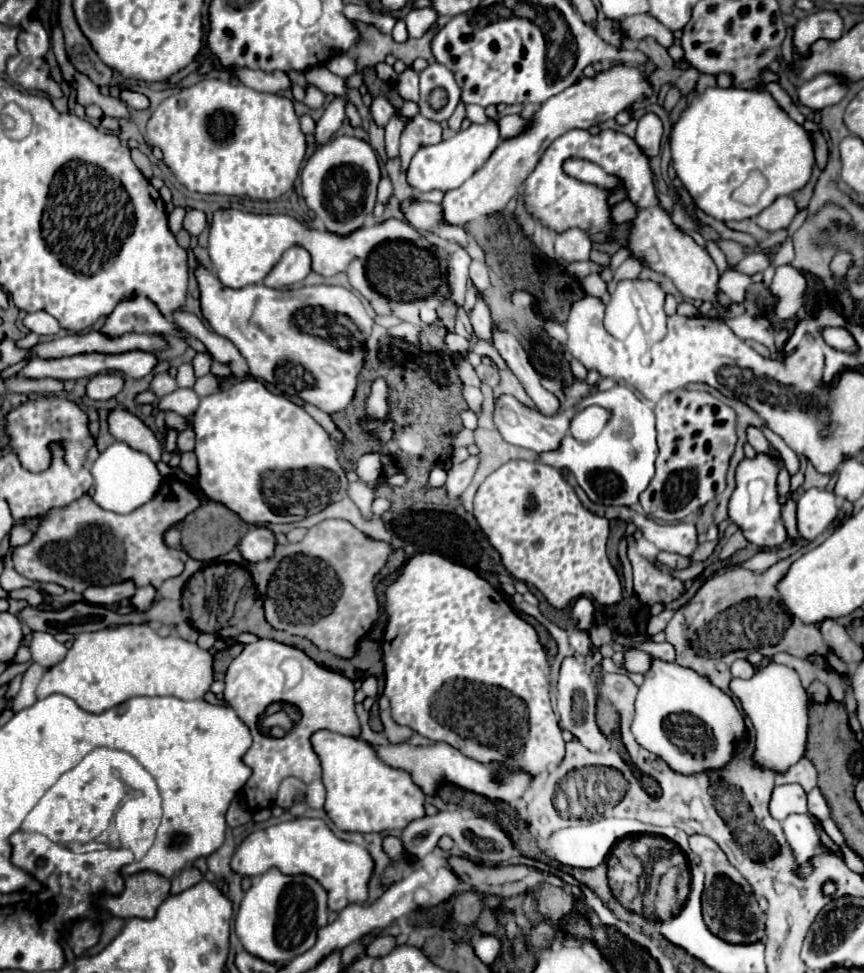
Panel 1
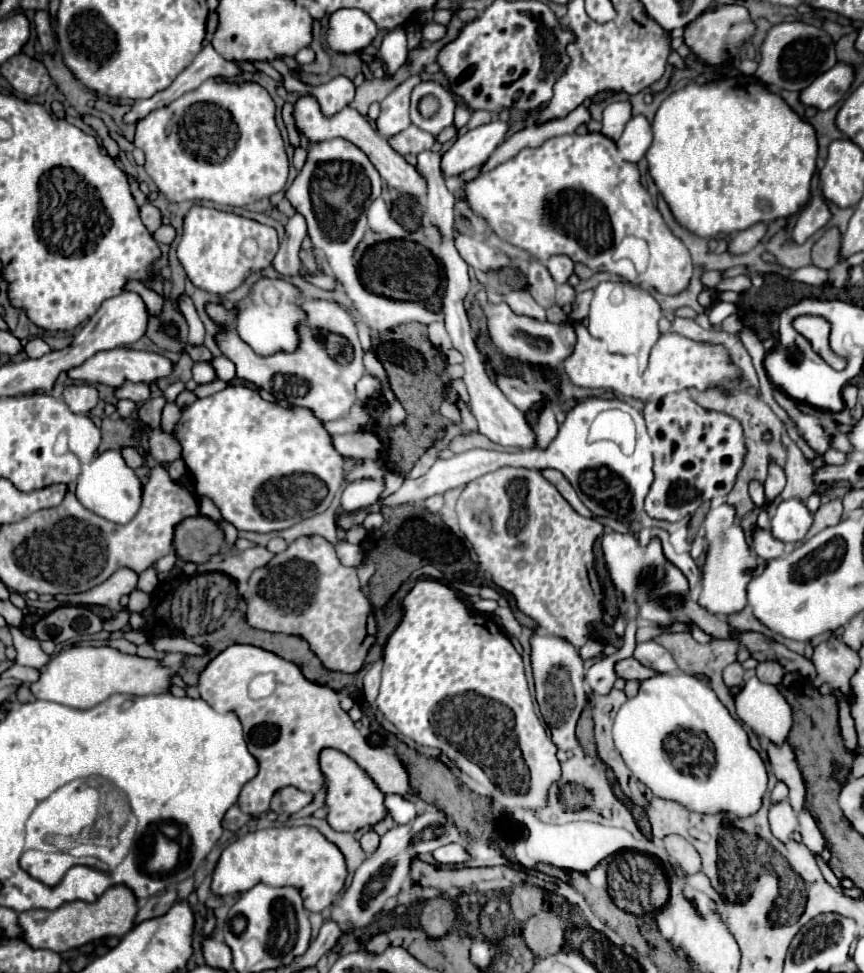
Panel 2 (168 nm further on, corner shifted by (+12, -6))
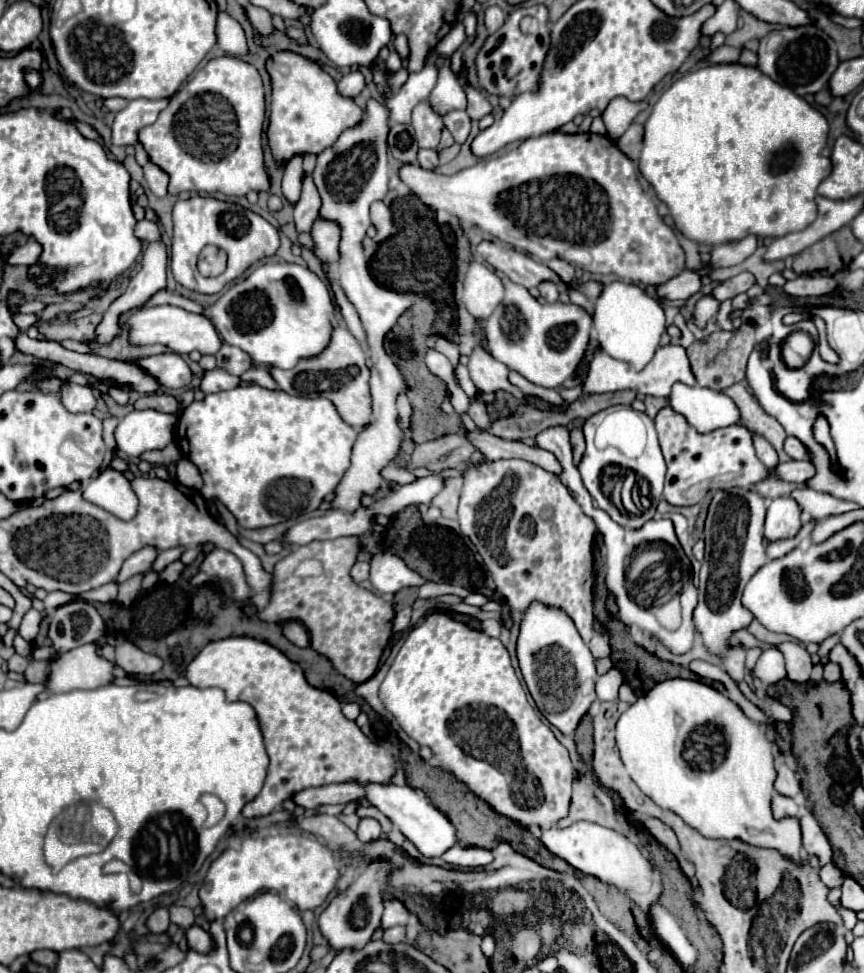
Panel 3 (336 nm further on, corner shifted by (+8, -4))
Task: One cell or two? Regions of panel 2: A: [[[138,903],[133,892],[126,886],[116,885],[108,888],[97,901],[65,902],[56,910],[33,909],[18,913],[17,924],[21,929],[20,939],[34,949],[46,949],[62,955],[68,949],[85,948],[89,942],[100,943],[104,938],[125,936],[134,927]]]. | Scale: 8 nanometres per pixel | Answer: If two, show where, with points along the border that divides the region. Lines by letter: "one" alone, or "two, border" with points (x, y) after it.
A: one

